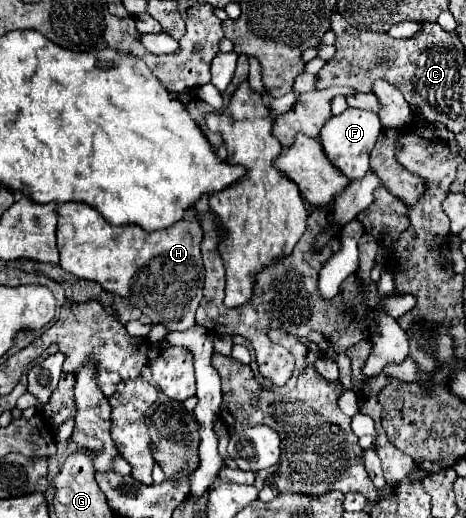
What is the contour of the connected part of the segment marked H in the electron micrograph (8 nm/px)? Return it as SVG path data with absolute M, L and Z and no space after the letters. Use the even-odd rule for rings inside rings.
M68 202L58 206L58 250L60 250L60 266L74 274L76 278L98 282L106 292L128 298L132 306L142 310L154 324L162 324L168 330L188 330L194 326L194 314L204 294L204 266L200 258L200 242L202 228L198 222L180 220L174 226L158 232L144 232L140 226L112 226L108 224L94 208Z

